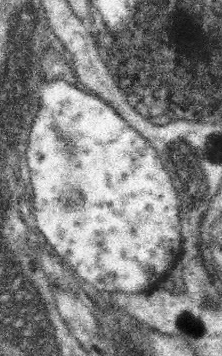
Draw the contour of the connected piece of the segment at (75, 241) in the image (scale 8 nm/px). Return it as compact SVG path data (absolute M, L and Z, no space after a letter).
M44 79L36 98L39 98L39 107L24 159L29 170L26 179L31 181L34 194L33 216L37 228L46 237L47 247L56 250L76 276L100 292L119 290L136 294L158 286L180 258L182 238L180 200L156 149L110 103L77 85Z

